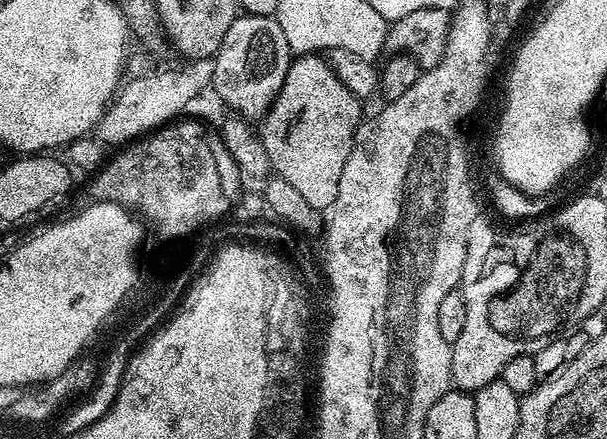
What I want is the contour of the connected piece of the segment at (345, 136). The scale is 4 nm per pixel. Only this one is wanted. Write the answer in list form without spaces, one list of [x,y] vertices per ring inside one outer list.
[[[315,53],[292,58],[284,84],[262,117],[263,128],[259,127],[257,134],[269,155],[272,172],[289,181],[309,205],[320,209],[333,205],[345,161],[349,161],[355,143],[355,129],[361,122],[359,107],[360,99],[341,85],[326,58]]]

